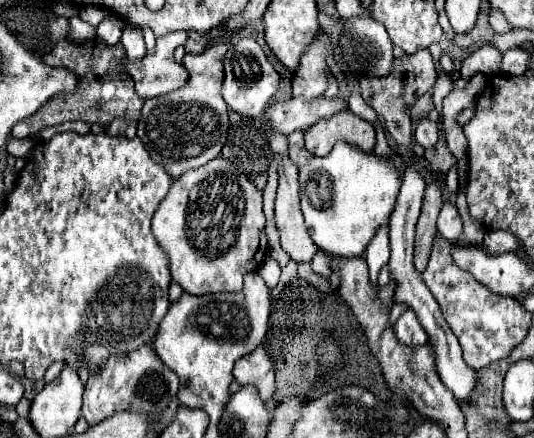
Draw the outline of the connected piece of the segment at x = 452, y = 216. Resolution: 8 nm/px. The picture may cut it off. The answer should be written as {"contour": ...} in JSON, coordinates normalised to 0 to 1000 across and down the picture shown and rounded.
{"contour":[[[830,470],[826,475],[826,489],[822,489],[822,502],[818,502],[818,521],[822,521],[822,534],[845,553],[856,553],[867,534],[867,502],[856,484],[852,470]]]}

